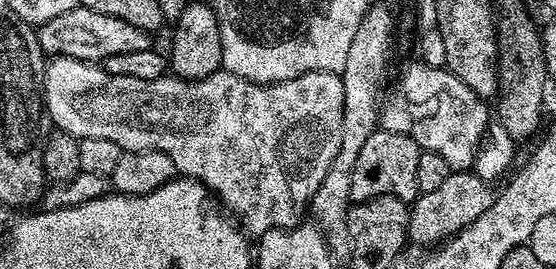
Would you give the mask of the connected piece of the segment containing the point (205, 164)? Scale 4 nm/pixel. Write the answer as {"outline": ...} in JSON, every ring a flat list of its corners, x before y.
{"outline":[[59,56,50,59,45,65,45,111,54,129,76,136,78,140,87,138,107,138,107,142,115,142,122,152,142,152,143,150,159,150,175,162,178,173,182,177,197,180,208,188,222,205,239,221,242,229,250,237,259,238,272,228,295,228,307,216,307,205,312,201,315,190,319,190,321,176,327,174,335,154,339,154,339,142,343,130,343,82,336,72,308,72,299,78,284,80,278,84,256,84,247,78,239,78,224,70,211,74,202,80,185,80,181,76,166,74,159,78,144,80,131,78,123,74,111,74,97,62,76,60]]}

